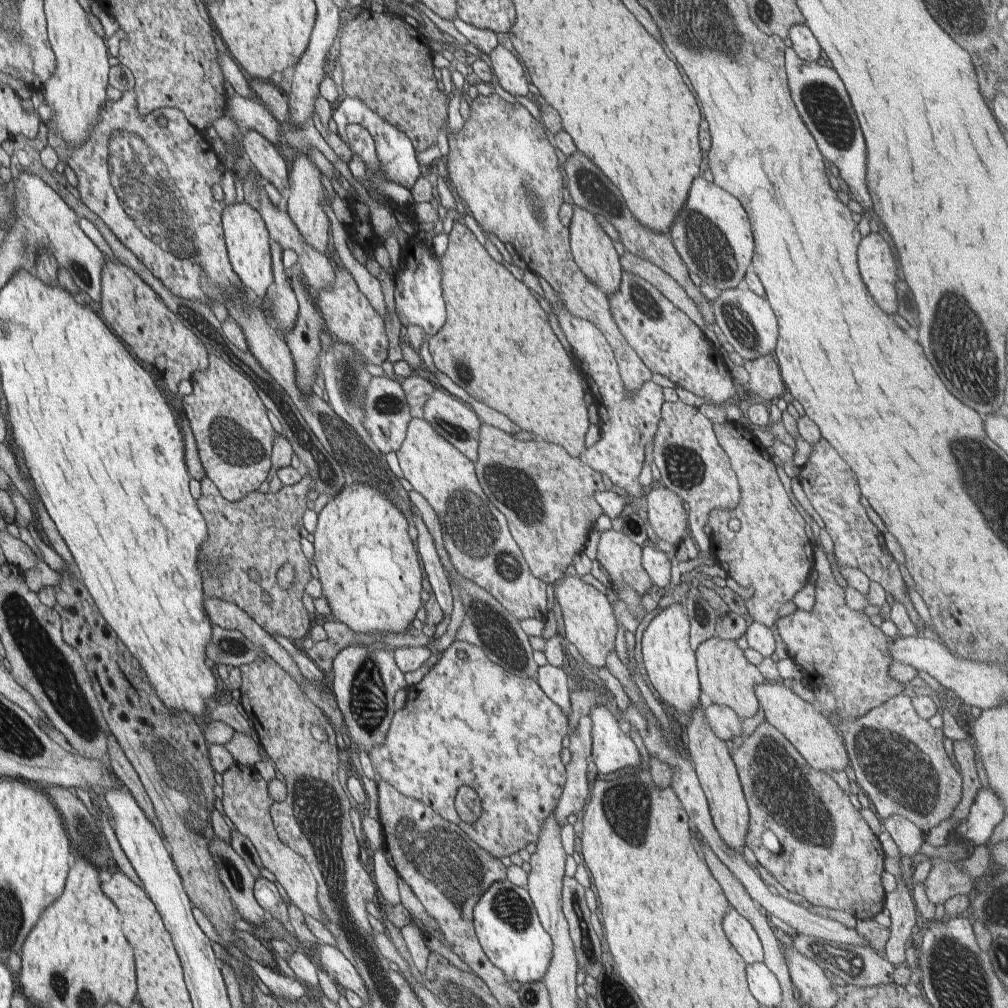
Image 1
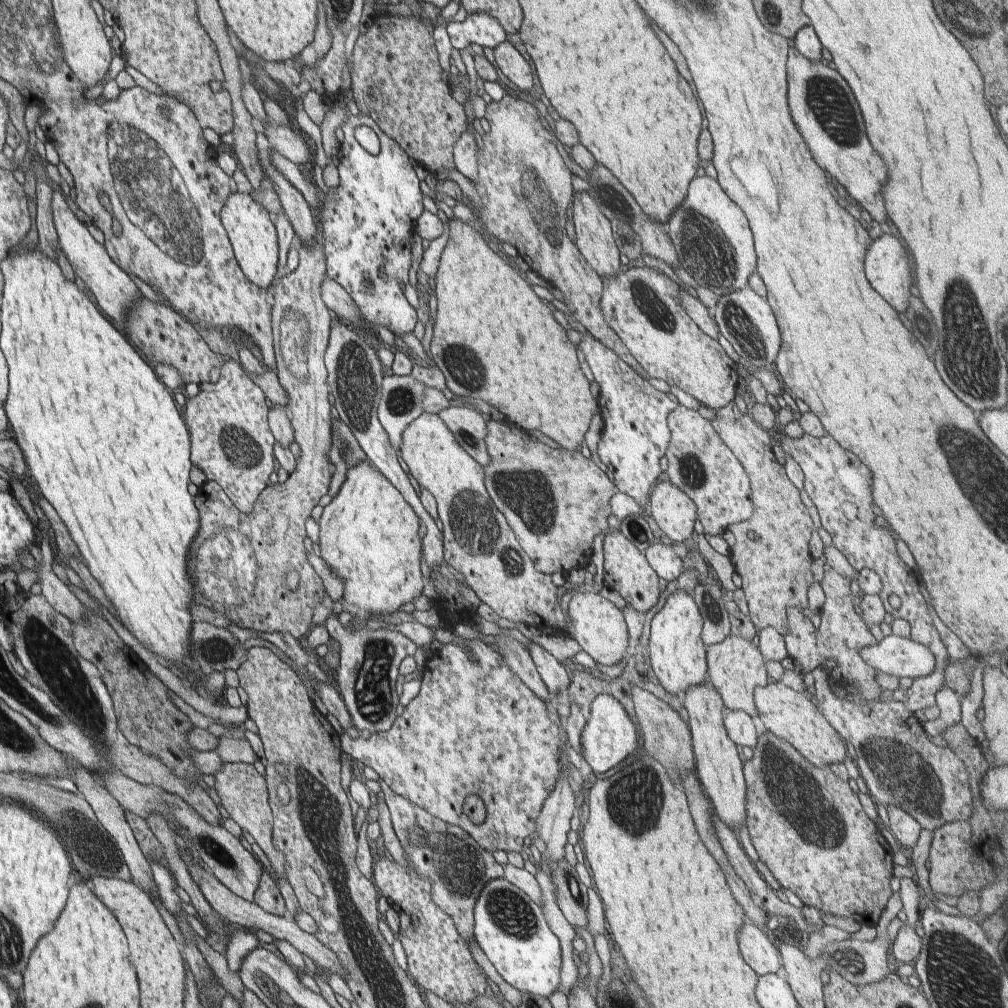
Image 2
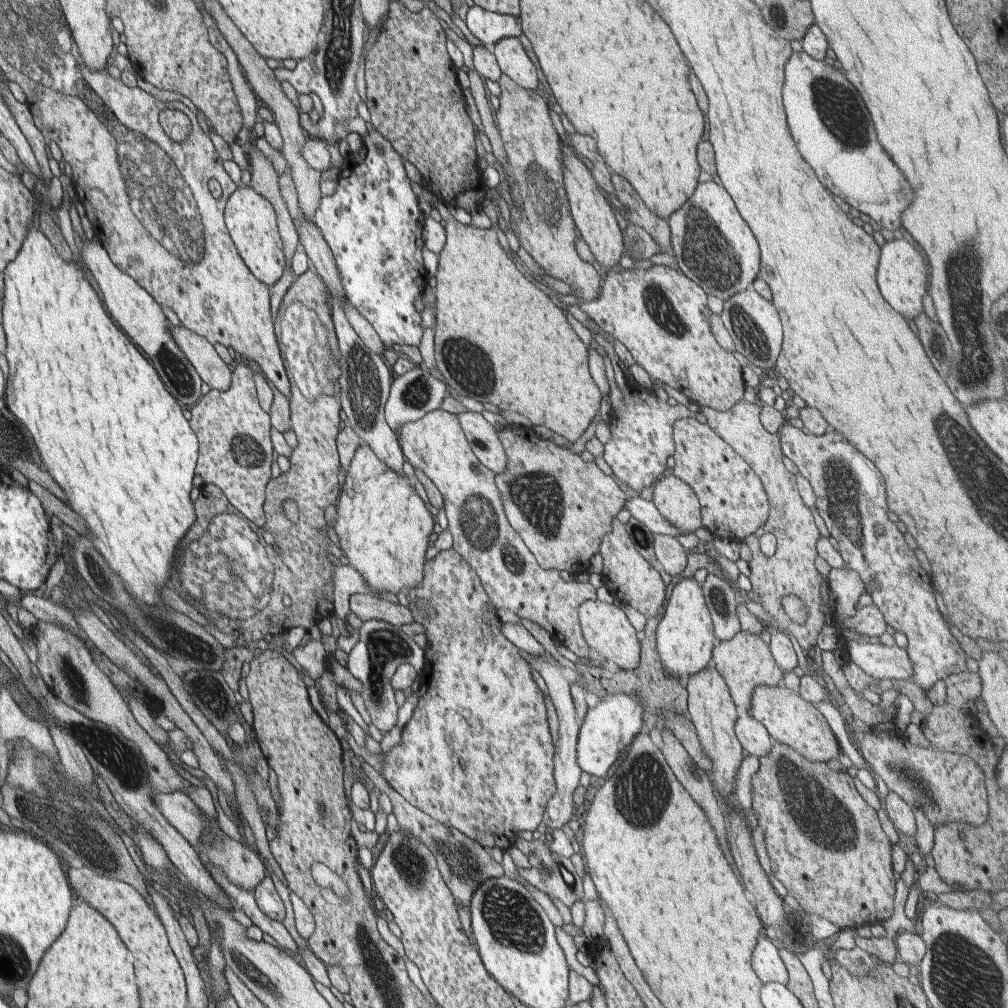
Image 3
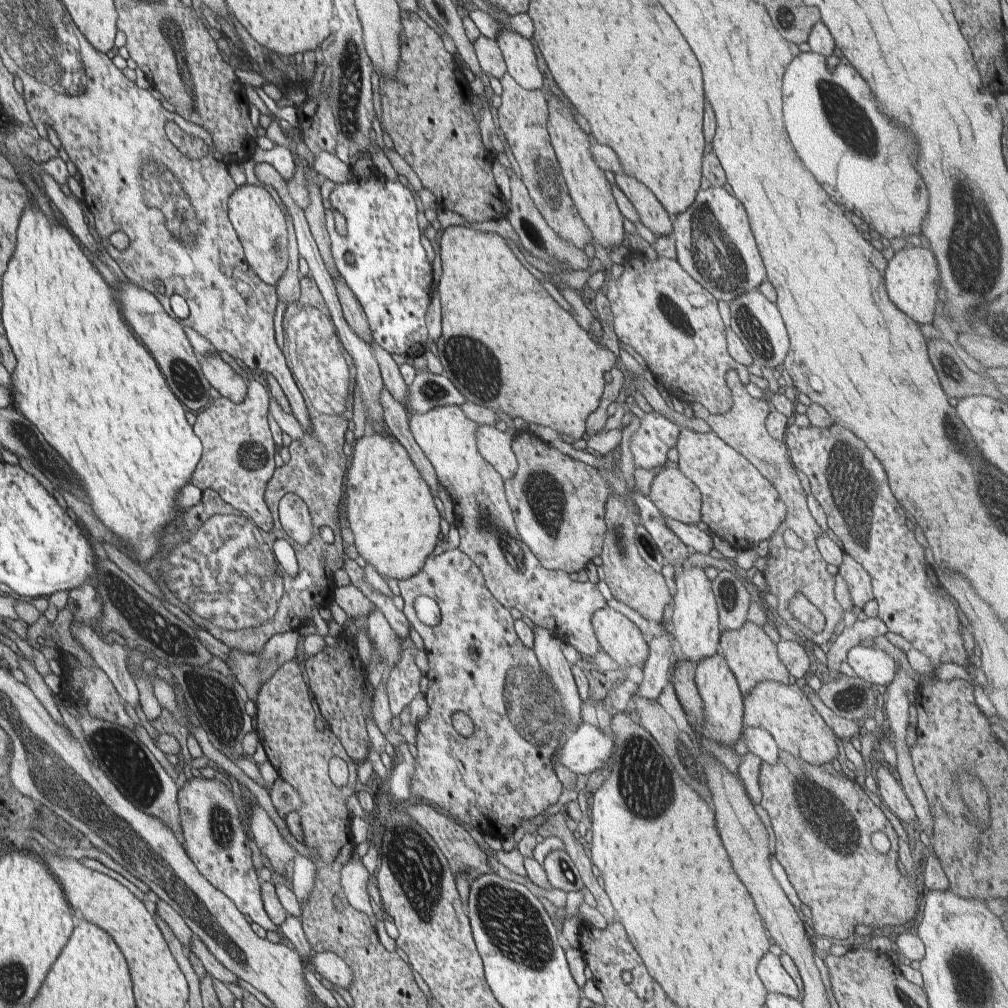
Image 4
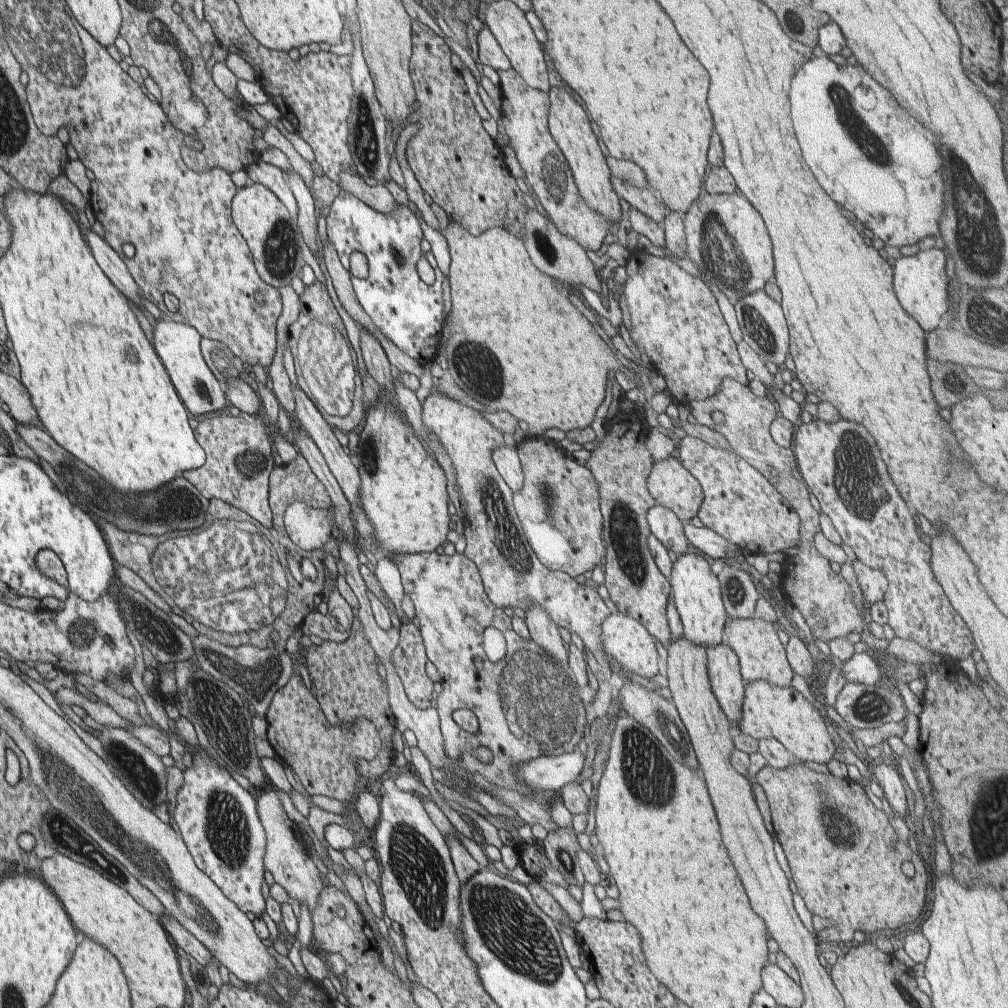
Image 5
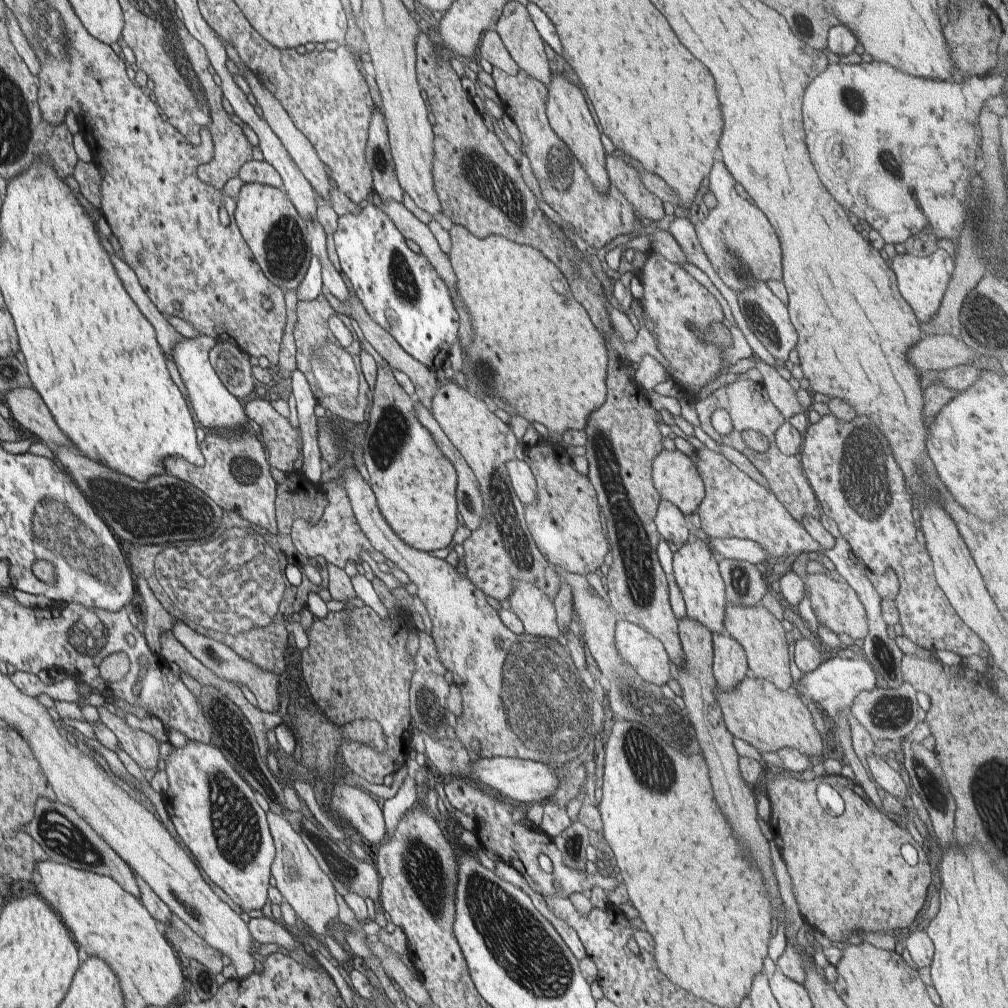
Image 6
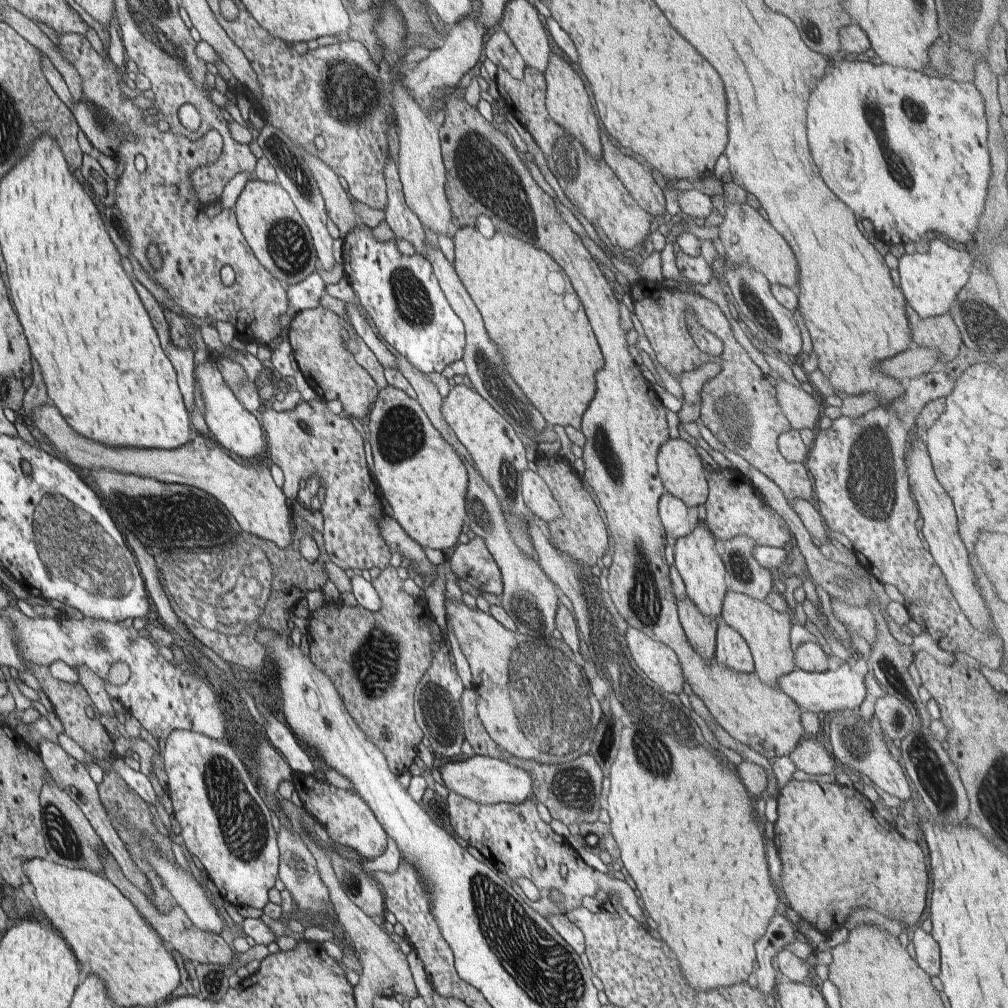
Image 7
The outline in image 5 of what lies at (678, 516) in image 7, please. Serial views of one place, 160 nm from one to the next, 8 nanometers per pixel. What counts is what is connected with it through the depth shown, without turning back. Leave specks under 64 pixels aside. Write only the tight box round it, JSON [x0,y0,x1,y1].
[647,504,691,555]

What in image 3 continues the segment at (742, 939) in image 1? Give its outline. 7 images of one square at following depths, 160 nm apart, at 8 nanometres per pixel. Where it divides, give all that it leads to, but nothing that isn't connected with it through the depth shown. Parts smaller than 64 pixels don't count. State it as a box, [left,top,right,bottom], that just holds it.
[751,933,788,985]

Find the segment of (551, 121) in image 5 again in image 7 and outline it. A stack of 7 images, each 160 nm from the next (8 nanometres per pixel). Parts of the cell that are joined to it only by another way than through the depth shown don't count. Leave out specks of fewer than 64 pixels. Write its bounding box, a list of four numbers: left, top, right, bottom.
[543,53,603,157]

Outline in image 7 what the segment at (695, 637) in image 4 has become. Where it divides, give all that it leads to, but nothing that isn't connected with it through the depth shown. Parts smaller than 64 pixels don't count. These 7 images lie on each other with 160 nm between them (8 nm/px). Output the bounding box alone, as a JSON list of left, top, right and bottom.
[674,526,729,620]

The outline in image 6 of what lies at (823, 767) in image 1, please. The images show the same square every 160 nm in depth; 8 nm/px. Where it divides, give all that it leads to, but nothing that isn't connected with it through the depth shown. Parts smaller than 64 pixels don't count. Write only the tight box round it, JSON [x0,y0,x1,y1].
[715,674,822,757]

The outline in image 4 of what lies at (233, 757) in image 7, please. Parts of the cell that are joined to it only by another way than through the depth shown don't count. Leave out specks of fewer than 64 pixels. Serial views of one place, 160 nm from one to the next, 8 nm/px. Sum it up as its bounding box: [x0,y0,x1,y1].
[177,773,278,932]

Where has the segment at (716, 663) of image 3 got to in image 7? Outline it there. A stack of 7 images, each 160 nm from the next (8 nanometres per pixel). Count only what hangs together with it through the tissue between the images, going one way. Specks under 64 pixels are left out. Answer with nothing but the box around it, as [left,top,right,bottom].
[720,591,796,689]

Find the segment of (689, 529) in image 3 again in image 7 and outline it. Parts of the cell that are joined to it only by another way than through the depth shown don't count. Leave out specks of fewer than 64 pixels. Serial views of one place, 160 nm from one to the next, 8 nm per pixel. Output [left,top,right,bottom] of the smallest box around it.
[657,438,709,507]

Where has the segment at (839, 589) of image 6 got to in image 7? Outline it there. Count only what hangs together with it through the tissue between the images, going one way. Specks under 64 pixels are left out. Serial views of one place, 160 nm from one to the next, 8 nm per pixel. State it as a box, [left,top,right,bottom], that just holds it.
[830,596,876,644]

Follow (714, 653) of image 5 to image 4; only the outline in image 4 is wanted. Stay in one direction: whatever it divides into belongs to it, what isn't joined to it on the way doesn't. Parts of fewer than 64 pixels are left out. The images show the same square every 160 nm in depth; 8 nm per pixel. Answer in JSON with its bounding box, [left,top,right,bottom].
[695,652,743,748]

